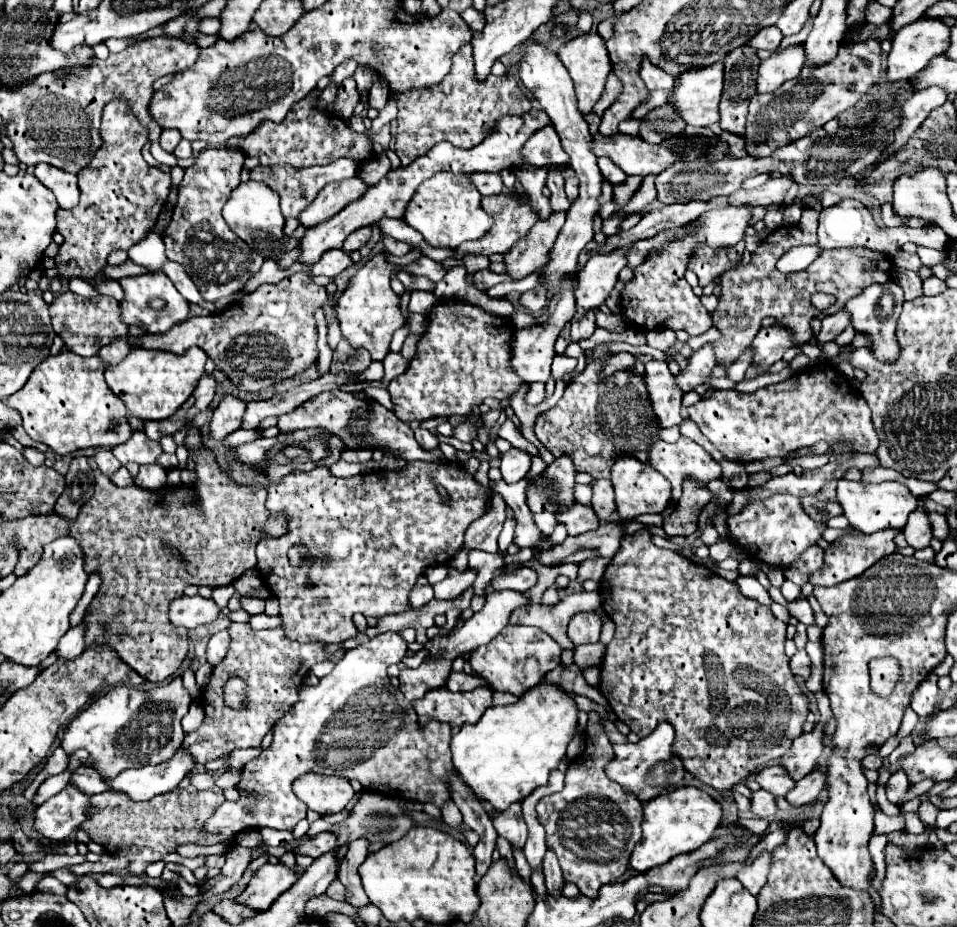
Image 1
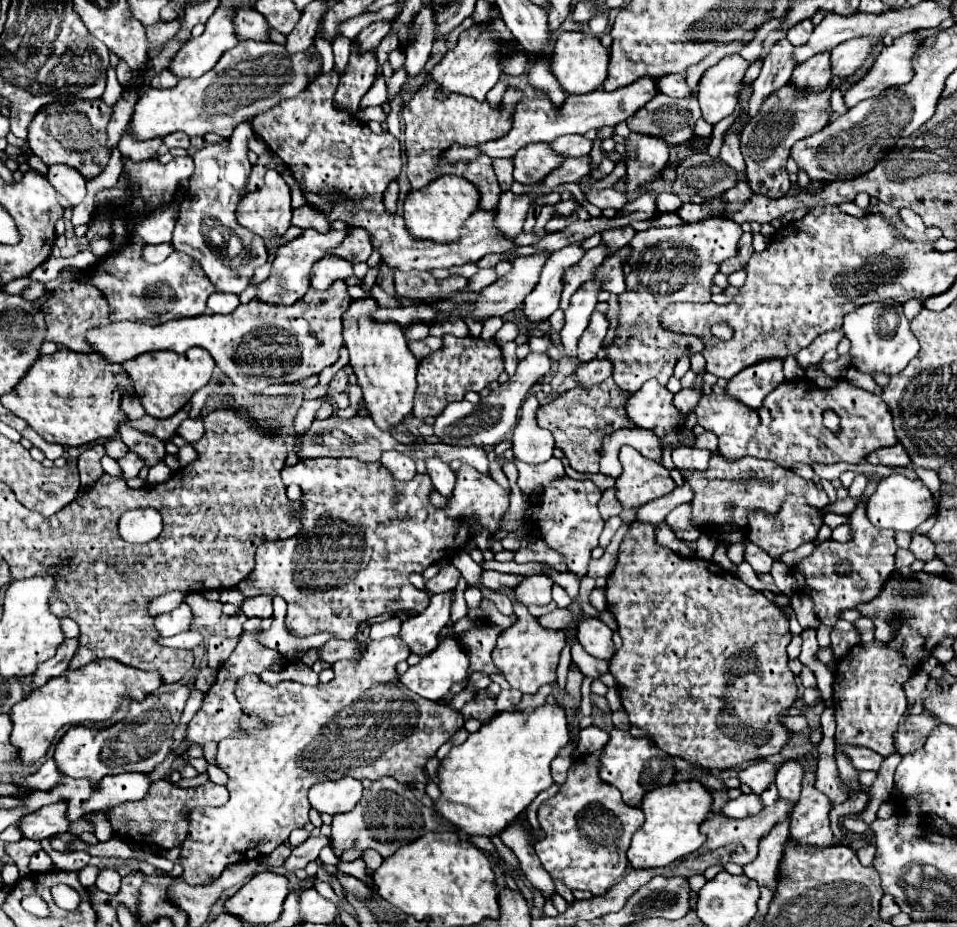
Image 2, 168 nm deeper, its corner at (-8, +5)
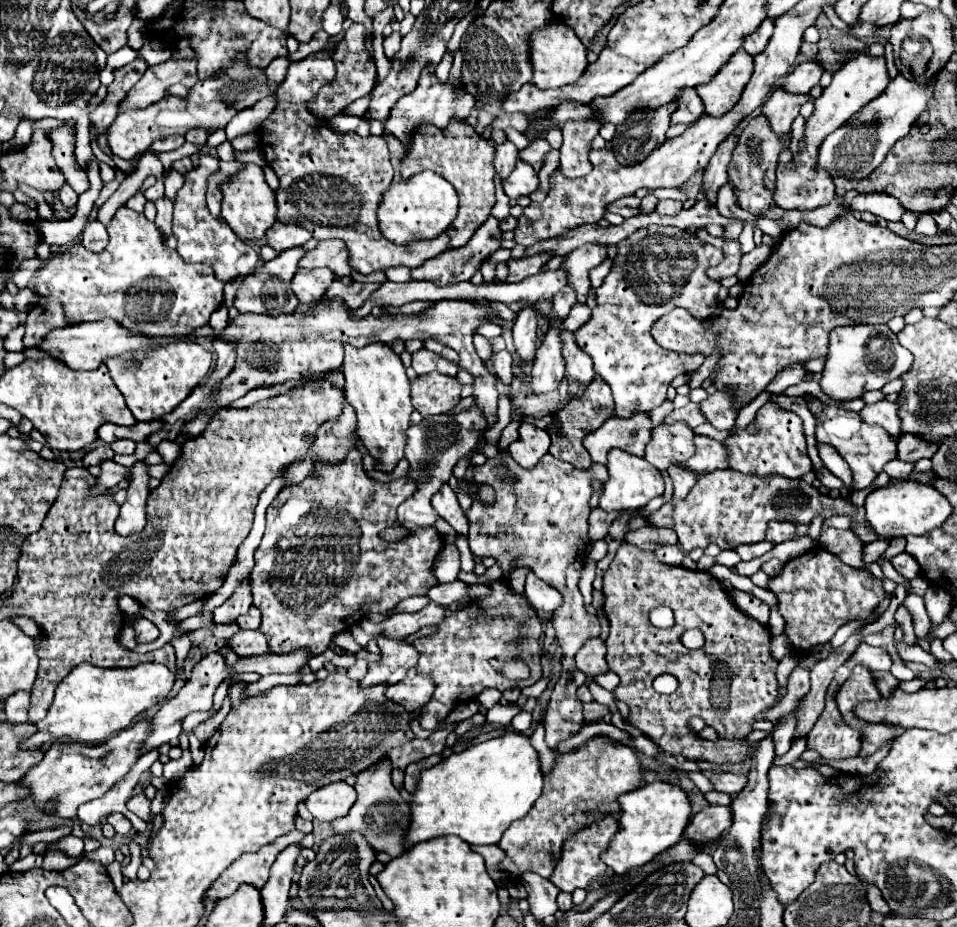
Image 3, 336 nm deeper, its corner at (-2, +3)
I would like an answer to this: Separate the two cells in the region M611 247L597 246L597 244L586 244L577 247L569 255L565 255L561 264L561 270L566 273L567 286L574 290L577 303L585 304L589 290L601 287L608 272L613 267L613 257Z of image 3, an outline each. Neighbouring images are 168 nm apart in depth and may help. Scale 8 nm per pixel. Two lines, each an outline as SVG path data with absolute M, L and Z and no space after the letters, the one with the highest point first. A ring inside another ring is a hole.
M586 244L565 255L561 270L566 273L567 286L574 290L577 303L585 304L588 292L592 290L588 272L601 264L605 256L611 255L610 251L609 246Z
M609 255L601 260L601 264L597 264L597 267L593 267L592 270L588 272L588 278L592 290L601 287L602 282L604 282L605 277L608 275L608 272L611 271L612 267L613 257L612 255Z

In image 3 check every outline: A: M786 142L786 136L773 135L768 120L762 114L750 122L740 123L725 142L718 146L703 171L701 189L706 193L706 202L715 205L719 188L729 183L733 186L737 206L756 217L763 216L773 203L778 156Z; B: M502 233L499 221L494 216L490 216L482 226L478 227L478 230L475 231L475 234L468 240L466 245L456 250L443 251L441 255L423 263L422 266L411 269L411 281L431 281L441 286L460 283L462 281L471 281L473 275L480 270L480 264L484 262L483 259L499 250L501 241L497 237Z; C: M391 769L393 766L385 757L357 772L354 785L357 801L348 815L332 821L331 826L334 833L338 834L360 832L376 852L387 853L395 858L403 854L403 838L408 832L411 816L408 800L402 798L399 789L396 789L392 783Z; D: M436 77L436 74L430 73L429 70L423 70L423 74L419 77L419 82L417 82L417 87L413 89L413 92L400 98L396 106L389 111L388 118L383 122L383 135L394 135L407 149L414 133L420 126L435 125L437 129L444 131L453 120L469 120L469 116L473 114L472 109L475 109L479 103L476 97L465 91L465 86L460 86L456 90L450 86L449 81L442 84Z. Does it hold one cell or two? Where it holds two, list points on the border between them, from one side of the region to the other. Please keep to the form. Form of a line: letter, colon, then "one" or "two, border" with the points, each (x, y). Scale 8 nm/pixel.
A: two, border (746, 122), (736, 136), (729, 162), (725, 168), (729, 182)
B: one
C: one
D: one

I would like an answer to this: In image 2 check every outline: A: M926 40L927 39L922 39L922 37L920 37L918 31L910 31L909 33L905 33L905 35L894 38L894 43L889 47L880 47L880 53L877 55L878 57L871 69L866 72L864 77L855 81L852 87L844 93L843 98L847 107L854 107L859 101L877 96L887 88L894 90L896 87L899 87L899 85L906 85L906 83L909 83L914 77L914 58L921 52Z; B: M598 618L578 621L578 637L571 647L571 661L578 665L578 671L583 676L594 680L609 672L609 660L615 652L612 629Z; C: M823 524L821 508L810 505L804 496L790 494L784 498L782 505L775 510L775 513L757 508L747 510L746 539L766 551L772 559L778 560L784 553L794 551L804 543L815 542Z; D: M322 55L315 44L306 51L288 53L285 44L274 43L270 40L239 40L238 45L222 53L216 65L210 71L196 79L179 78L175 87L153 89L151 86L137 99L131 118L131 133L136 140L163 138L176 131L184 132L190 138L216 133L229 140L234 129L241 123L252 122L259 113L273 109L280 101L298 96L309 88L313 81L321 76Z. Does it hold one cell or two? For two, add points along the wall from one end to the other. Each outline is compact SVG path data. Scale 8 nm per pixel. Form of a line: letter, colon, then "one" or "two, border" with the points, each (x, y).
A: one
B: two, border (577, 639), (593, 656), (608, 660)
C: one
D: one

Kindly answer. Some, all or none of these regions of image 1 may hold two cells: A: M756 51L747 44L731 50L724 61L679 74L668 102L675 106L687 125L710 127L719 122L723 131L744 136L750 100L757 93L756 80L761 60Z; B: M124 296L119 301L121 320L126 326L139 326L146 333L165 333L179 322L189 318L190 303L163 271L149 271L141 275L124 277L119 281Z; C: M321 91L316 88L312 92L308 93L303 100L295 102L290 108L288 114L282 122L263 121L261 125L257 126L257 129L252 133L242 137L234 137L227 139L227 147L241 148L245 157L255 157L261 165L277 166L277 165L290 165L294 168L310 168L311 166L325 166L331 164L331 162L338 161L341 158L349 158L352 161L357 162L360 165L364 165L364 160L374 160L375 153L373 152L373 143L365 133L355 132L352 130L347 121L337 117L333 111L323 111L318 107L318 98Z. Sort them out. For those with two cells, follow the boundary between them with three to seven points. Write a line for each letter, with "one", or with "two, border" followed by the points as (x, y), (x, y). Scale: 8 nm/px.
A: two, border (724, 61), (723, 83), (718, 105), (719, 121)
B: one
C: one

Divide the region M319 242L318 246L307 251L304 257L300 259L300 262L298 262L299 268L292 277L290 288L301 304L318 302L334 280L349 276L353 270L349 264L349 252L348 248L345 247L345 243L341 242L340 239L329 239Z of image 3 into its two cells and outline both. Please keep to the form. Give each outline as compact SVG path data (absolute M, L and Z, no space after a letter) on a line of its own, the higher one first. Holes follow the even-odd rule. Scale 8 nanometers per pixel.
M340 239L319 241L314 249L307 251L298 262L299 268L327 268L336 279L347 277L352 272L349 264L349 252Z
M298 268L290 288L301 304L311 304L320 300L334 280L335 275L327 268Z

